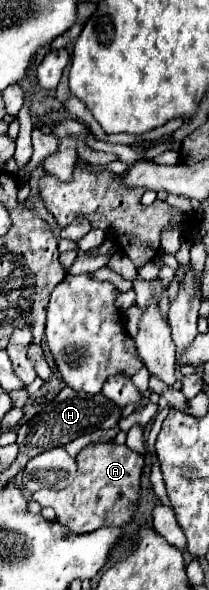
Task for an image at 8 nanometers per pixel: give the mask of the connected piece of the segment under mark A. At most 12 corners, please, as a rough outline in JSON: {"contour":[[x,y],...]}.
{"contour":[[94,442],[76,480],[38,490],[74,534],[132,520],[144,456]]}

